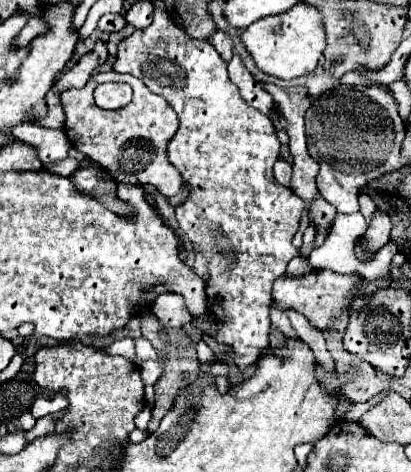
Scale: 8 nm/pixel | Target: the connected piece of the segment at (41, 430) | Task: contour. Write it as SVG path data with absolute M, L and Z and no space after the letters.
M62 410L62 412L56 412L56 414L50 414L50 416L44 416L44 418L40 418L38 422L36 422L36 426L32 428L32 436L28 434L26 436L26 444L30 444L30 440L34 440L36 436L46 436L48 432L52 432L52 426L54 426L54 420L56 420L56 416L60 416L60 414L64 414L66 410Z

